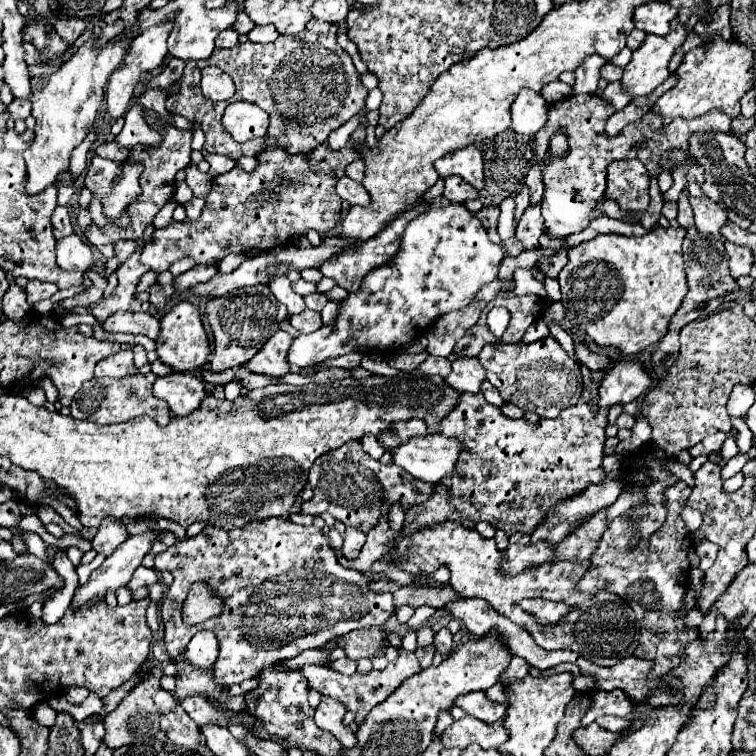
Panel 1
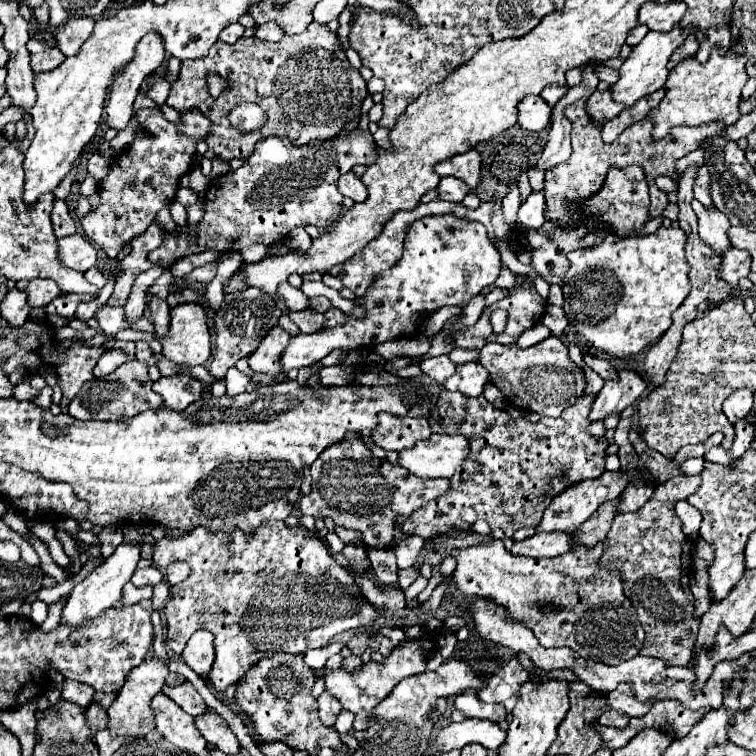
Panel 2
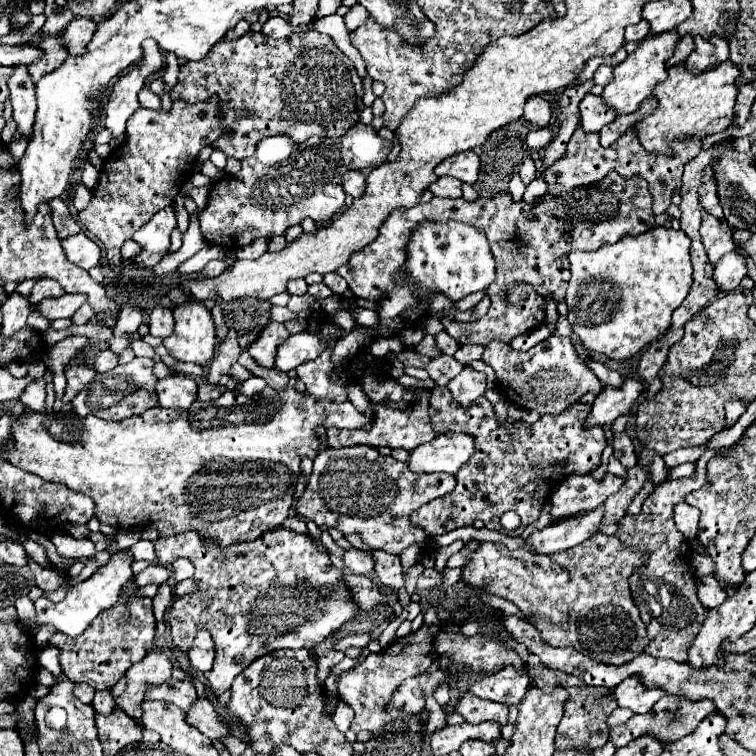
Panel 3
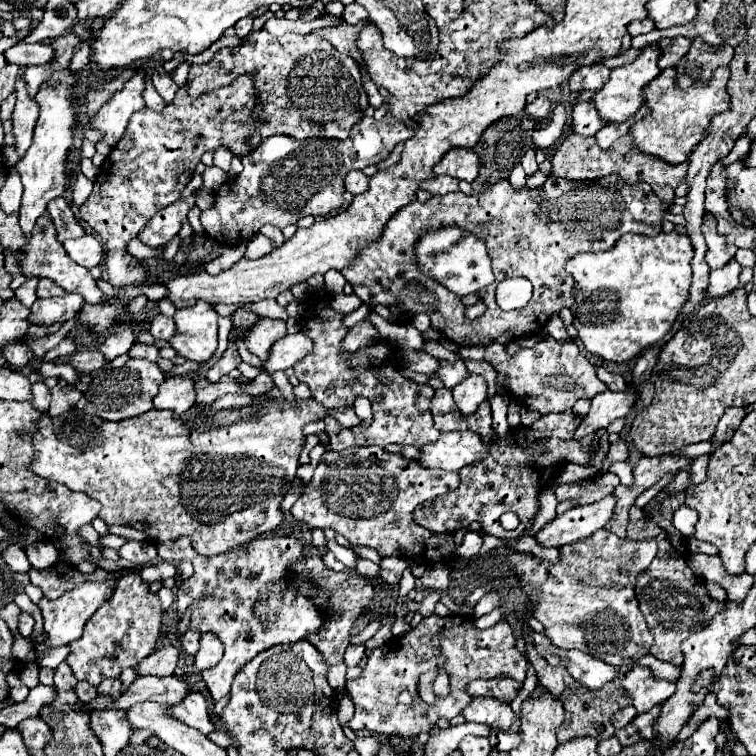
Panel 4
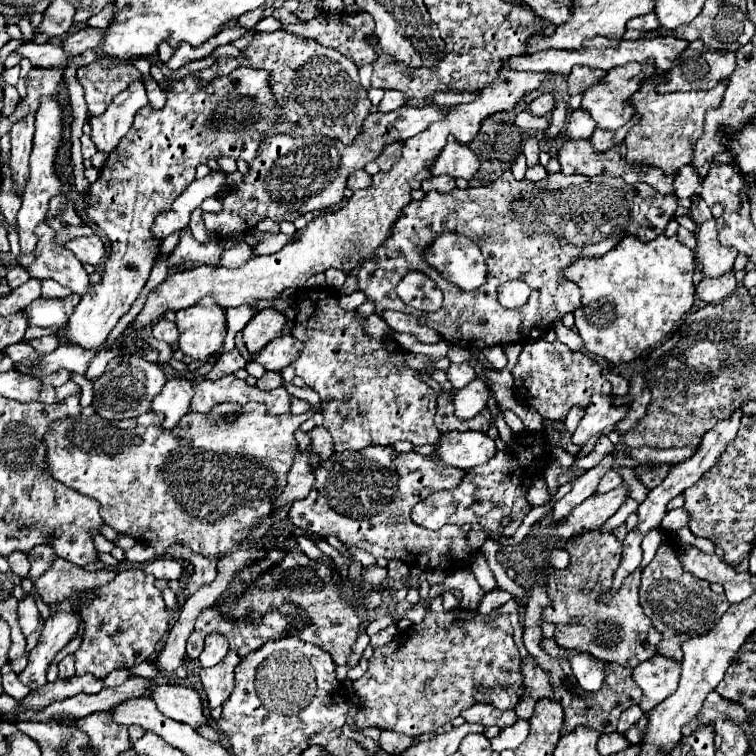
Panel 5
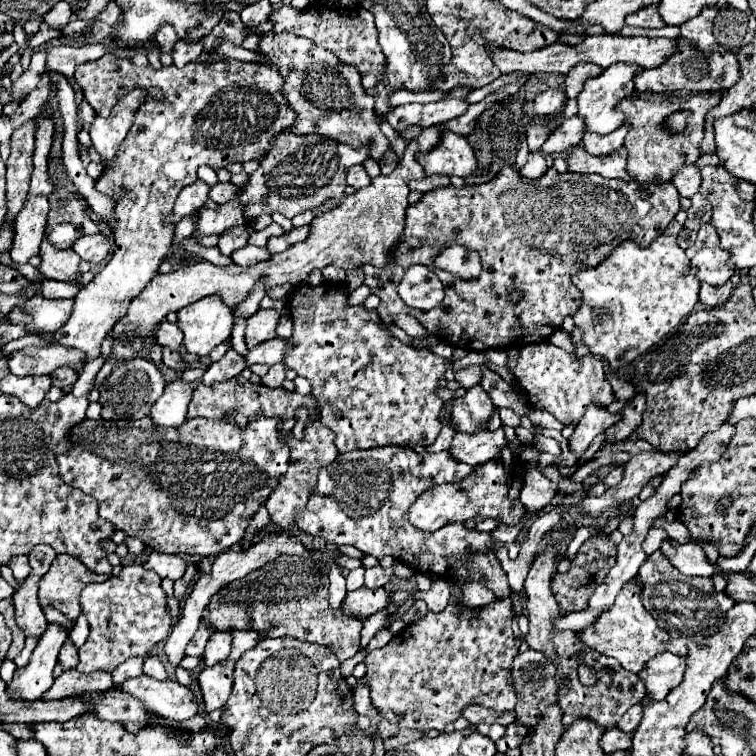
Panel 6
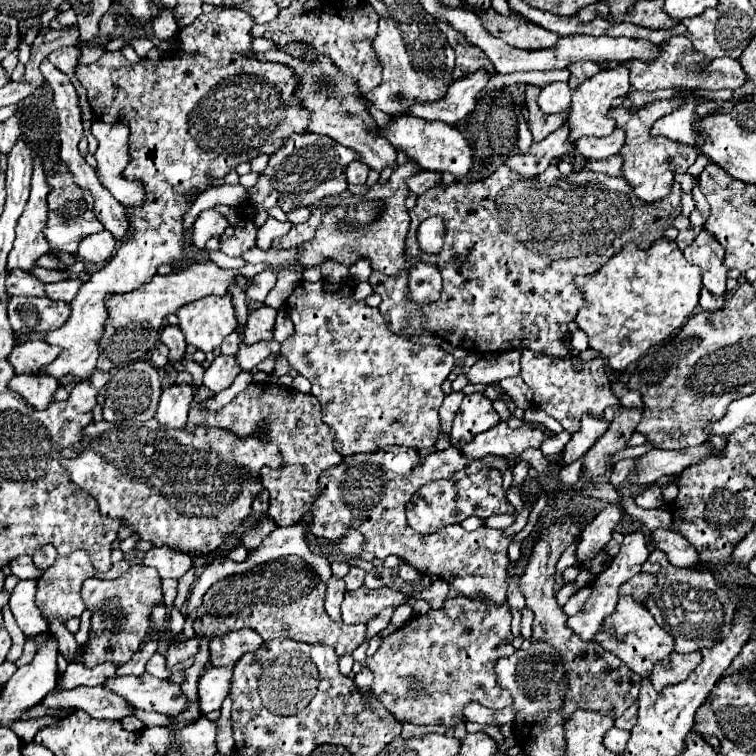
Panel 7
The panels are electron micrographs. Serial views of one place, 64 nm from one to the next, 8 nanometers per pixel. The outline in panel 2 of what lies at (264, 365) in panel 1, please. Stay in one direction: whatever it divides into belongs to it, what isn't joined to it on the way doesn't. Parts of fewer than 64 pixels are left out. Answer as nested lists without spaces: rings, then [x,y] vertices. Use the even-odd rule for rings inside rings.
[[[276,326],[266,338],[264,344],[248,358],[248,364],[254,372],[266,372],[266,374],[280,374],[282,372],[282,352],[288,346],[290,334],[284,332],[280,326]]]

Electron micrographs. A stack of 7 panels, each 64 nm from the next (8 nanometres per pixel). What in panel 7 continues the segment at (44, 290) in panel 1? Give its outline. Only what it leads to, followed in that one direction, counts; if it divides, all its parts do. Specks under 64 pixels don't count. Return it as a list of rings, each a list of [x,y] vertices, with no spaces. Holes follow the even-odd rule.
[[[62,280],[62,282],[54,282],[54,284],[46,284],[44,290],[50,300],[64,300],[66,304],[70,304],[80,286],[82,286],[80,280]]]

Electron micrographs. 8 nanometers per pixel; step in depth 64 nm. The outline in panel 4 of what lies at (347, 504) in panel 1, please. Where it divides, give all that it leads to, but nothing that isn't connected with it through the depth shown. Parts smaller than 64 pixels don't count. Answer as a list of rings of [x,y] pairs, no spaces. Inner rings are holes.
[[[356,446],[342,452],[326,450],[314,476],[292,506],[296,522],[308,528],[330,528],[342,534],[350,544],[370,546],[380,556],[400,556],[424,566],[456,560],[454,538],[448,534],[432,534],[418,526],[412,518],[414,508],[430,498],[458,488],[458,472],[440,472],[420,468],[416,460],[390,454],[376,446]]]

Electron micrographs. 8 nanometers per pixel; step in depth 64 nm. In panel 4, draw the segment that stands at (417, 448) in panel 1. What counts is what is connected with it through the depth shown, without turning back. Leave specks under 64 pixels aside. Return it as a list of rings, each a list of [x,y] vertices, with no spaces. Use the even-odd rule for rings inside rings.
[[[444,432],[436,442],[420,448],[418,464],[458,472],[484,456],[488,456],[488,448],[484,448],[480,436],[474,432]]]

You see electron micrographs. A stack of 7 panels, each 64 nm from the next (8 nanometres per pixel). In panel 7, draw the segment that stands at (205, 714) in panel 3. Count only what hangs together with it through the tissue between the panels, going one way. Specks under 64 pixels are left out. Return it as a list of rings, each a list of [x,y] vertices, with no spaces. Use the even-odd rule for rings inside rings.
[[[150,674],[112,678],[104,686],[124,696],[134,708],[140,708],[146,712],[178,716],[188,710],[188,698],[182,694],[180,684],[158,680]]]

